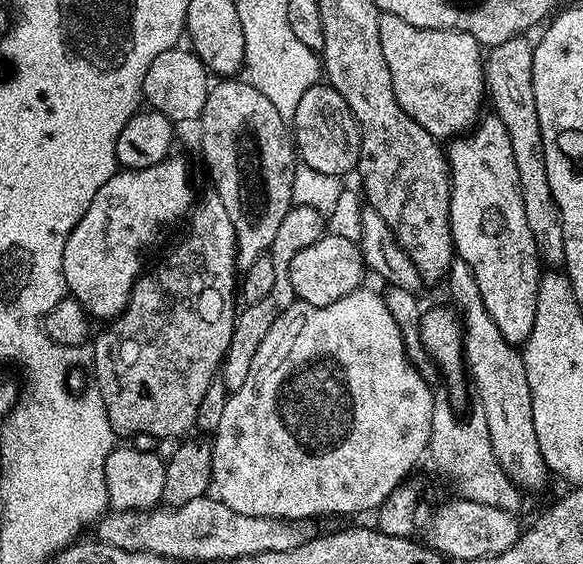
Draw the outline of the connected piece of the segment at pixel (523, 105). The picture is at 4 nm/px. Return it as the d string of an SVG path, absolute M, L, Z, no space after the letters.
M521 36L518 38L511 38L506 40L504 44L498 44L491 47L487 51L484 58L484 85L486 87L487 97L490 99L491 109L502 120L502 124L506 124L506 133L510 136L510 144L514 147L514 165L518 167L518 184L520 185L520 191L522 192L522 208L526 208L526 224L530 224L530 236L534 236L536 241L536 248L540 256L540 261L545 267L548 268L560 268L564 265L564 233L562 232L562 216L558 212L558 204L554 200L554 192L550 192L550 184L548 183L548 177L546 176L546 160L544 159L544 149L542 148L542 128L538 124L538 104L534 104L534 60L532 59L533 43L527 42L527 37Z

